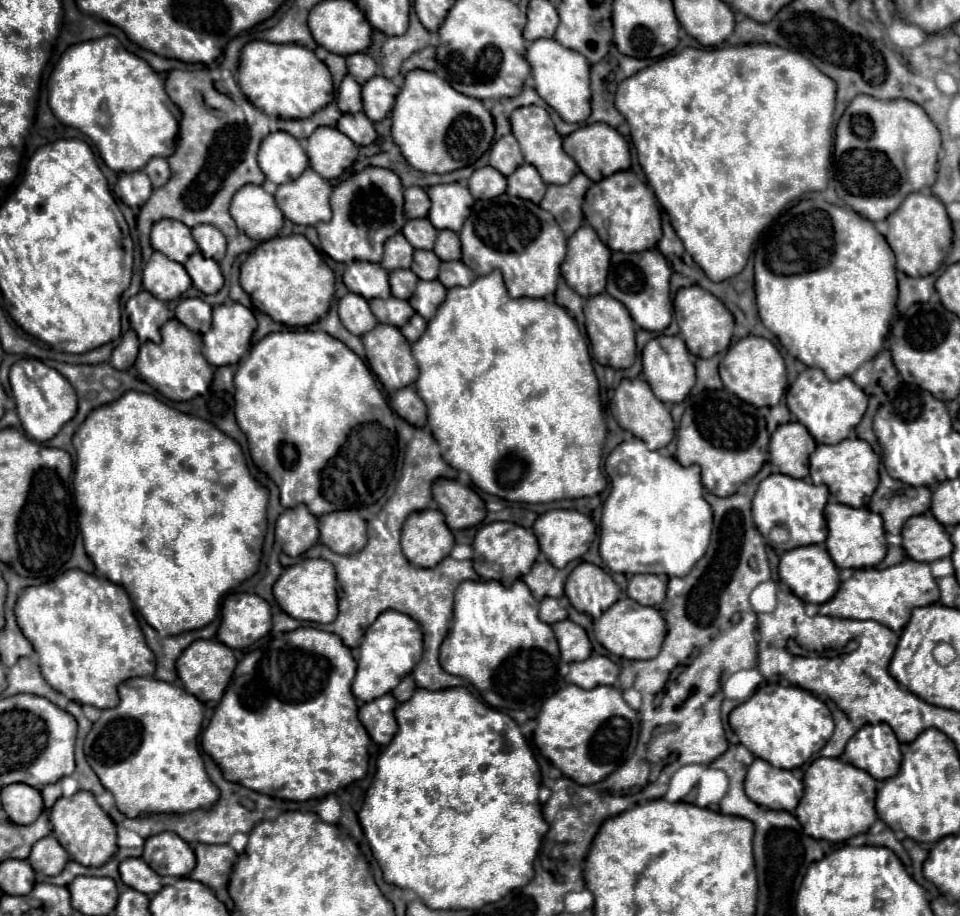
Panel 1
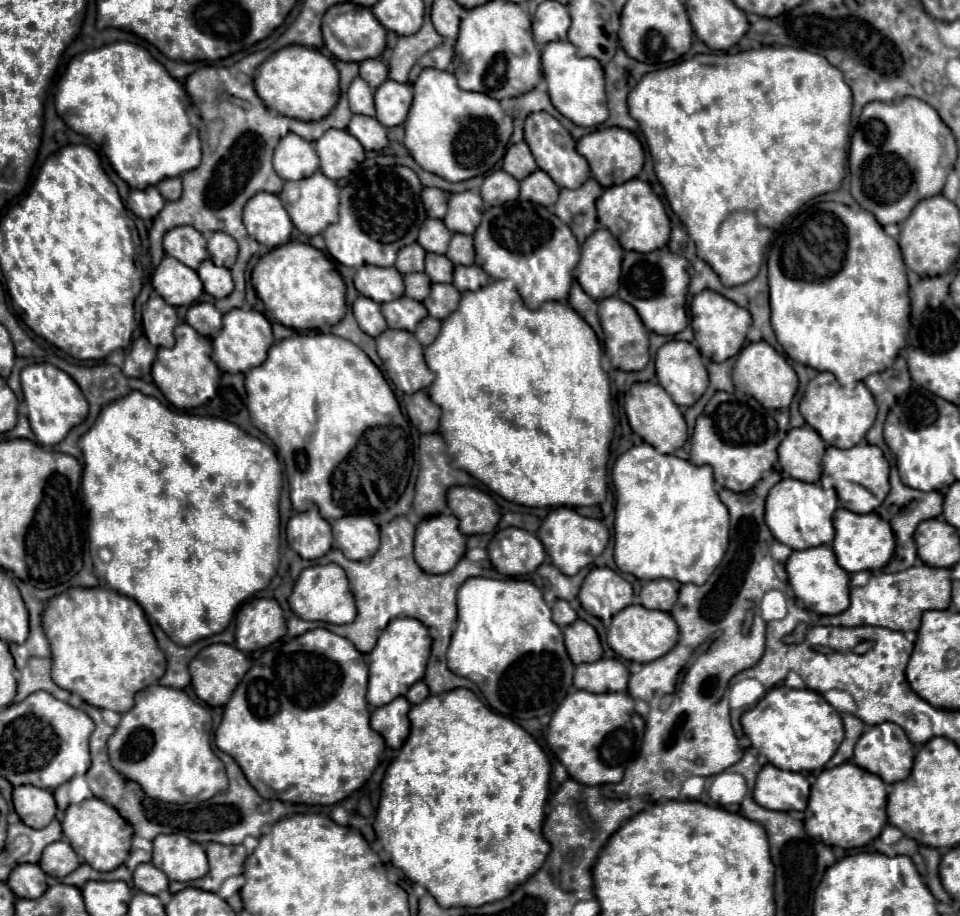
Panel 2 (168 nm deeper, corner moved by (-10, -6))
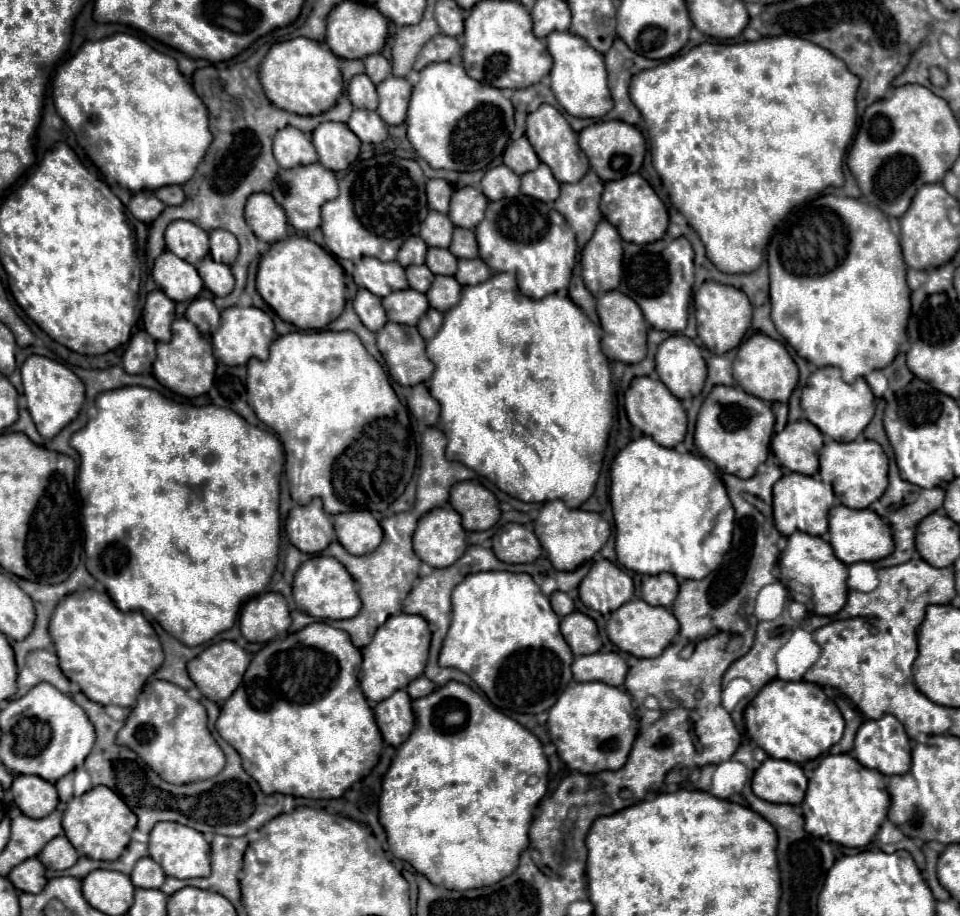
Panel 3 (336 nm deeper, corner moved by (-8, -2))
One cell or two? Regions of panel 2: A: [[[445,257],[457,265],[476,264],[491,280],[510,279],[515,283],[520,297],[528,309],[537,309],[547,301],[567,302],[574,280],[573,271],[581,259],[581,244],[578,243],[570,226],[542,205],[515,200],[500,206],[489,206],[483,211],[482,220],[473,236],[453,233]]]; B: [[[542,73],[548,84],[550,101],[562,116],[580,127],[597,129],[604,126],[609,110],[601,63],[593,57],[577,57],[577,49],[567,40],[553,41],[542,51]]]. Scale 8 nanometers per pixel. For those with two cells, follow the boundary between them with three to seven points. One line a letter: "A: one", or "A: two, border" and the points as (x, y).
A: two, border (473, 236), (472, 243), (475, 263)
B: one

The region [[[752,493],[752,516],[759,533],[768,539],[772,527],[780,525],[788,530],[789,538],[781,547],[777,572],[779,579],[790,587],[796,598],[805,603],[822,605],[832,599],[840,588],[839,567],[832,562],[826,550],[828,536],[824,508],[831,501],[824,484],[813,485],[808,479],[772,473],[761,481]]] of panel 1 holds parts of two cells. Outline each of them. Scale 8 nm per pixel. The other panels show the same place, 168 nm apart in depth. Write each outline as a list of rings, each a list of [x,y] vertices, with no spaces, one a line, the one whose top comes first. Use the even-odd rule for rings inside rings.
[[[772,473],[761,481],[757,489],[752,493],[751,511],[754,524],[765,539],[768,539],[772,527],[780,525],[780,527],[785,527],[790,535],[788,541],[781,547],[782,552],[796,549],[796,547],[805,547],[805,545],[825,544],[828,527],[827,522],[825,522],[824,508],[831,501],[828,487],[824,484],[813,485],[808,479],[795,479],[790,475]]]
[[[825,544],[805,545],[780,553],[777,572],[779,579],[790,587],[796,598],[805,603],[822,605],[832,599],[840,588],[839,567],[832,562]]]

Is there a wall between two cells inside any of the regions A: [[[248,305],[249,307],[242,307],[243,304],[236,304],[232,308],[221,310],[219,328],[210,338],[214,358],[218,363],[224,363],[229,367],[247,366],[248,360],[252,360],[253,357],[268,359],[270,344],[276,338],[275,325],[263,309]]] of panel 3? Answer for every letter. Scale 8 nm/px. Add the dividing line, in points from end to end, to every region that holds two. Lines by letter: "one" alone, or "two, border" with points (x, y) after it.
A: one

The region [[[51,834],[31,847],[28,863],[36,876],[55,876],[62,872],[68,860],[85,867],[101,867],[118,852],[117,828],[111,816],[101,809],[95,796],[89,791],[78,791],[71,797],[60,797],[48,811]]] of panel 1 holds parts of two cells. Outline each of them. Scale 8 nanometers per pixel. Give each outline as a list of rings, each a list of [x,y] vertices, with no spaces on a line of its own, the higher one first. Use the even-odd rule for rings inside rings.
[[[78,791],[71,797],[60,797],[48,811],[51,834],[58,839],[60,846],[71,860],[85,867],[101,867],[118,852],[117,828],[111,816],[101,809],[95,796],[89,791]]]
[[[53,834],[40,839],[31,847],[28,863],[36,876],[55,876],[62,872],[69,860],[69,854],[60,846]]]

